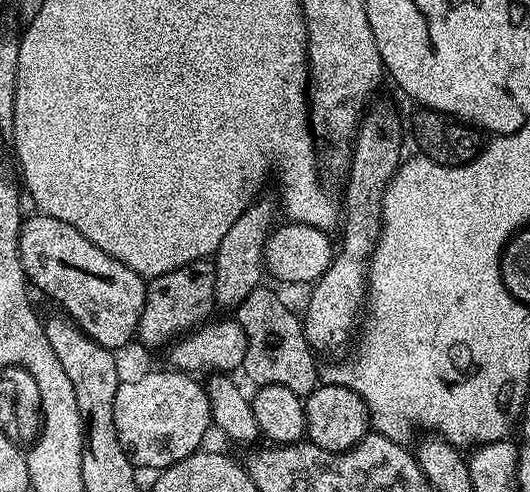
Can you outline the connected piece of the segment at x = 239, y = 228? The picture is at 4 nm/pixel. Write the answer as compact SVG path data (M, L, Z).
M260 205L249 206L246 212L242 212L242 216L238 216L238 220L234 220L234 224L230 224L230 228L222 231L215 243L214 292L216 293L217 307L238 307L242 304L242 300L246 300L246 296L250 296L250 292L254 292L256 286L261 285L260 274L262 275L264 263L264 239L273 222L271 208Z

